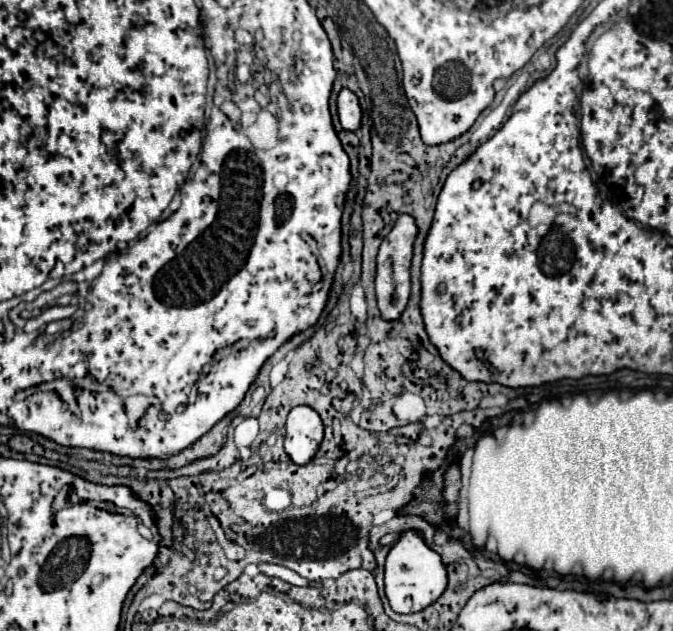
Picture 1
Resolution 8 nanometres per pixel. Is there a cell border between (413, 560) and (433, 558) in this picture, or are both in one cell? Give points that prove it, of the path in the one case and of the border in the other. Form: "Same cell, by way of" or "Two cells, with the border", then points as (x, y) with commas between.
Same cell, by way of (423, 560)

